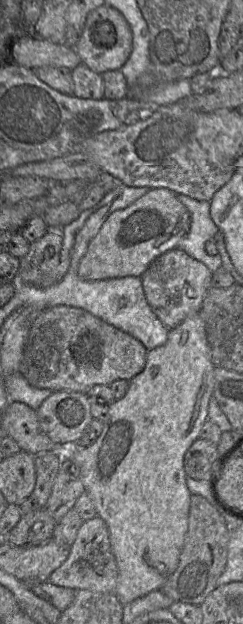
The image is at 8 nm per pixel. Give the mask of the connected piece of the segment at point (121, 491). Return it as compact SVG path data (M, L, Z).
M198 313L188 316L178 326L169 329L167 341L162 346L148 350L145 366L141 372L129 381L126 394L110 403L108 420L104 424L102 432L97 439L86 447L73 445L65 448L65 455L70 456L72 461L78 466L80 479L85 487L85 492L88 493L93 501L97 516L102 518L108 527L111 548L118 567L118 578L114 594L123 606L152 591L161 589L169 576L173 574L178 567L180 554L188 530L191 498L191 493L186 485L187 475L184 470L184 455L191 444L199 438L201 428L205 421L208 420L208 404L214 389L214 368L211 362L210 347L207 342L204 322Z

